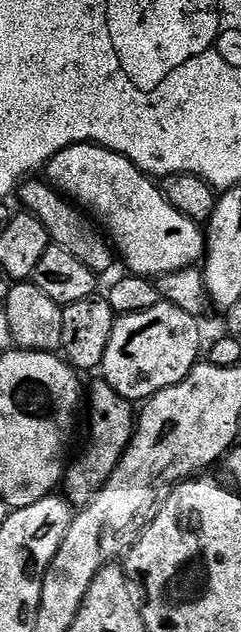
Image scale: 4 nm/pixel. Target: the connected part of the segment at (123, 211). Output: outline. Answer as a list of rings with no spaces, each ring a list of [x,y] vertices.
[[[76,143],[55,153],[43,175],[50,187],[100,224],[132,274],[160,277],[202,262],[206,232],[169,204],[160,186],[130,159],[96,143]]]

